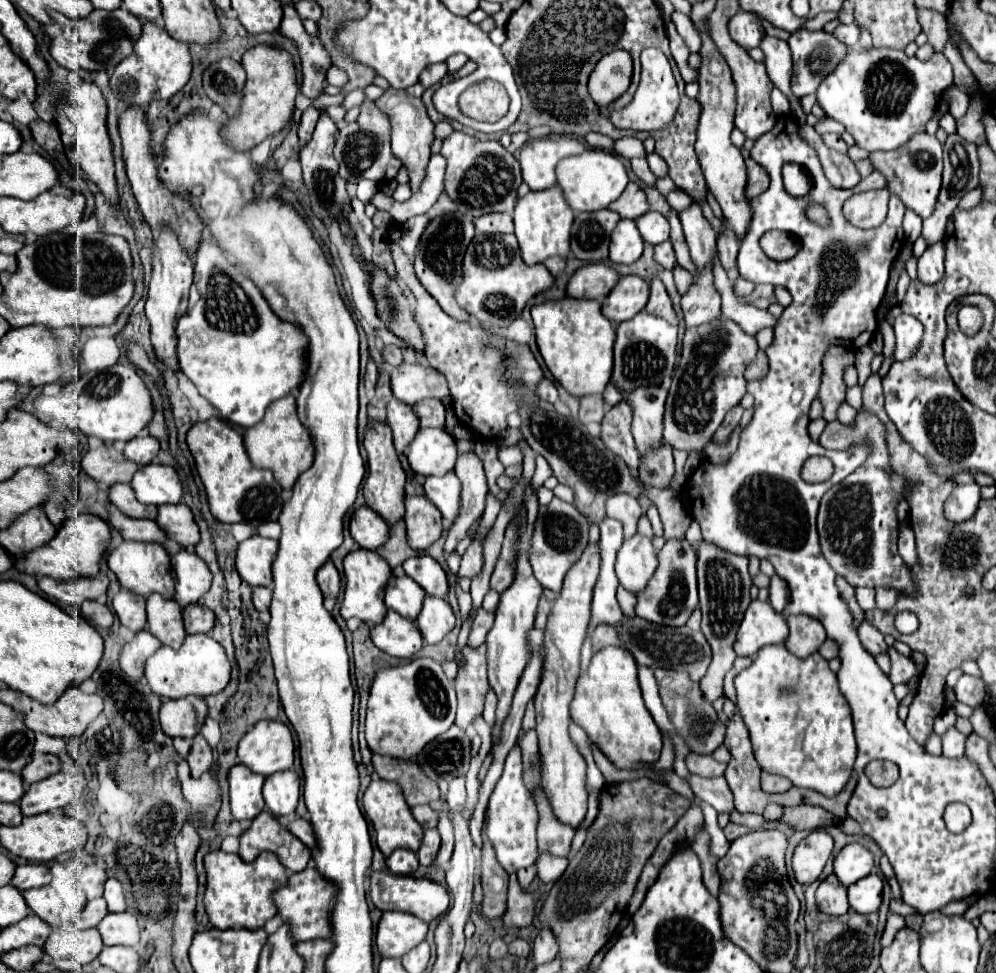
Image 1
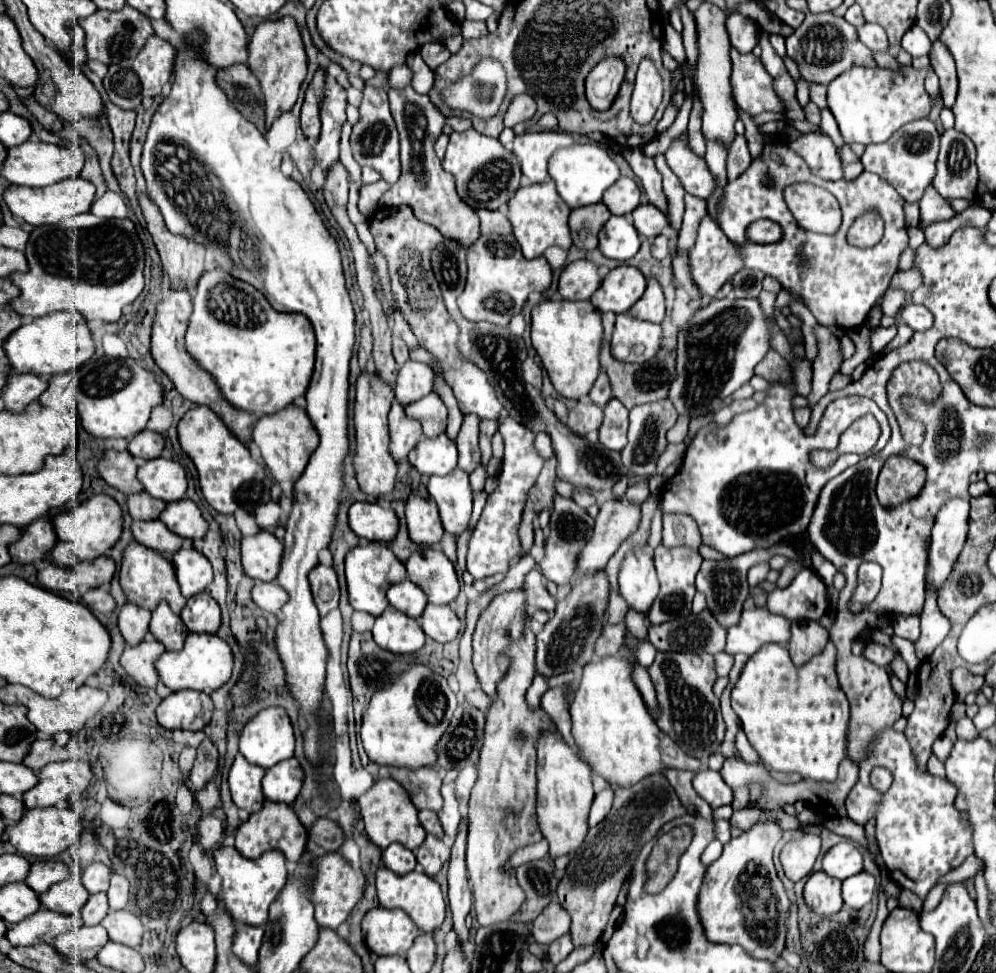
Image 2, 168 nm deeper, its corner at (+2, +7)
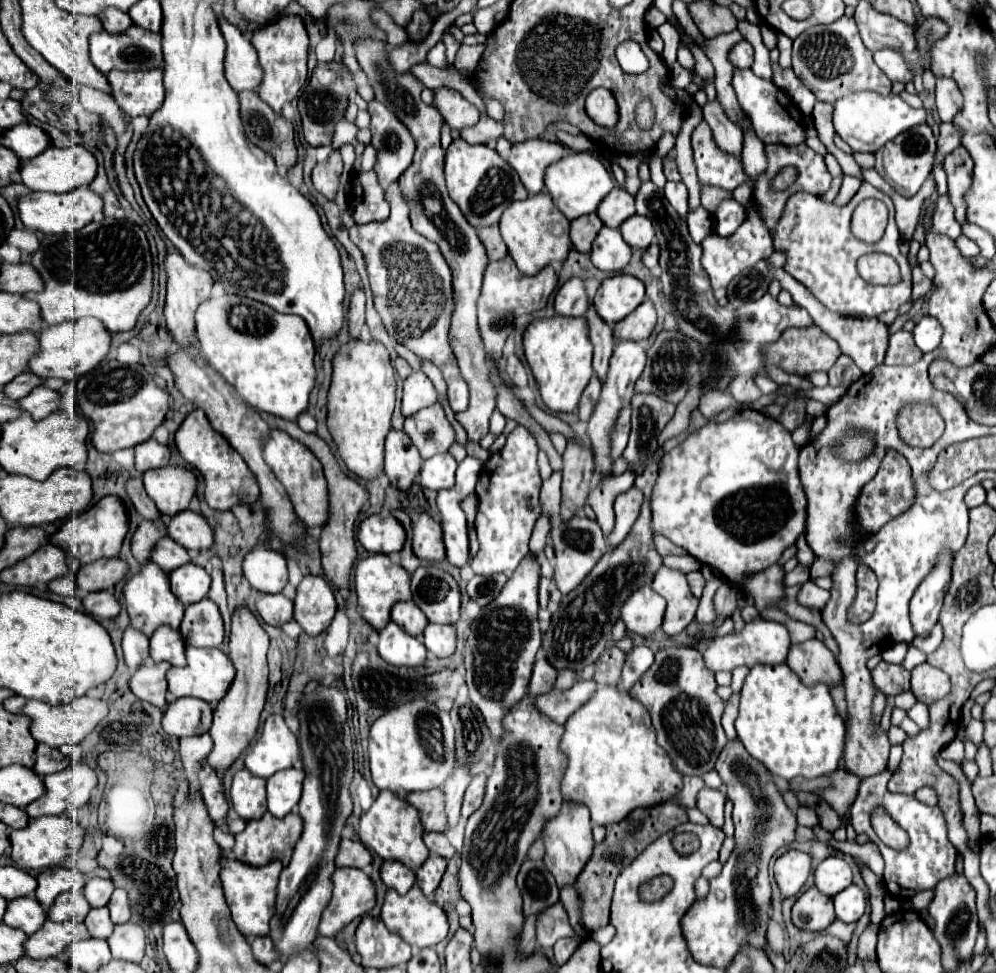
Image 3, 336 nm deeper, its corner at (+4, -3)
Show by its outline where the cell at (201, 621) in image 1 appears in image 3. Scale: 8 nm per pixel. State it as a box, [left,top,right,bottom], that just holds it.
[180,599,224,647]

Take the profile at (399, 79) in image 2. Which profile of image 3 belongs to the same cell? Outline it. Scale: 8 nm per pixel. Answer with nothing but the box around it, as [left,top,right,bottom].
[436,89,480,129]

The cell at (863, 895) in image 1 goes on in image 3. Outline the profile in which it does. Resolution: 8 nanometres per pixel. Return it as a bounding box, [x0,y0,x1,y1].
[832,885,866,923]

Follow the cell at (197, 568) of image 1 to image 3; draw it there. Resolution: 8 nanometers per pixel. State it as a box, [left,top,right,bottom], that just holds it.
[170,563,210,605]

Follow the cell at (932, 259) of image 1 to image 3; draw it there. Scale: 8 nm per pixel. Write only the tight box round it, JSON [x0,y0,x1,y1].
[934,193,962,239]

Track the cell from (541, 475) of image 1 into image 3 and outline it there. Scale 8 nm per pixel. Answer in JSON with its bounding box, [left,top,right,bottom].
[540,471,562,517]

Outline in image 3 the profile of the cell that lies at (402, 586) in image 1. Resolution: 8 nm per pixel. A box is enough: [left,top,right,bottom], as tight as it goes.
[392,601,428,637]

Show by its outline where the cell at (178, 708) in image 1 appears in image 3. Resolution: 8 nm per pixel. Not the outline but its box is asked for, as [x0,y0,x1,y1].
[162,697,213,737]

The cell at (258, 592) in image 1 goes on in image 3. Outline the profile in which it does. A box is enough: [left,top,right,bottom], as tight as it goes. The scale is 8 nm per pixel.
[256,593,294,627]

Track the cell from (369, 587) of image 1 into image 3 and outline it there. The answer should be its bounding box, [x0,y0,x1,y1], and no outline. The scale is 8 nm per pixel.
[354,553,412,631]

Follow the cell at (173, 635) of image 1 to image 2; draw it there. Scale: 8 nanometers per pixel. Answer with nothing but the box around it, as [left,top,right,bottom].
[150,601,188,651]

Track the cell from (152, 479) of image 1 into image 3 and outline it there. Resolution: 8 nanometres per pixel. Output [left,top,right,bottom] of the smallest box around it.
[144,467,198,517]

